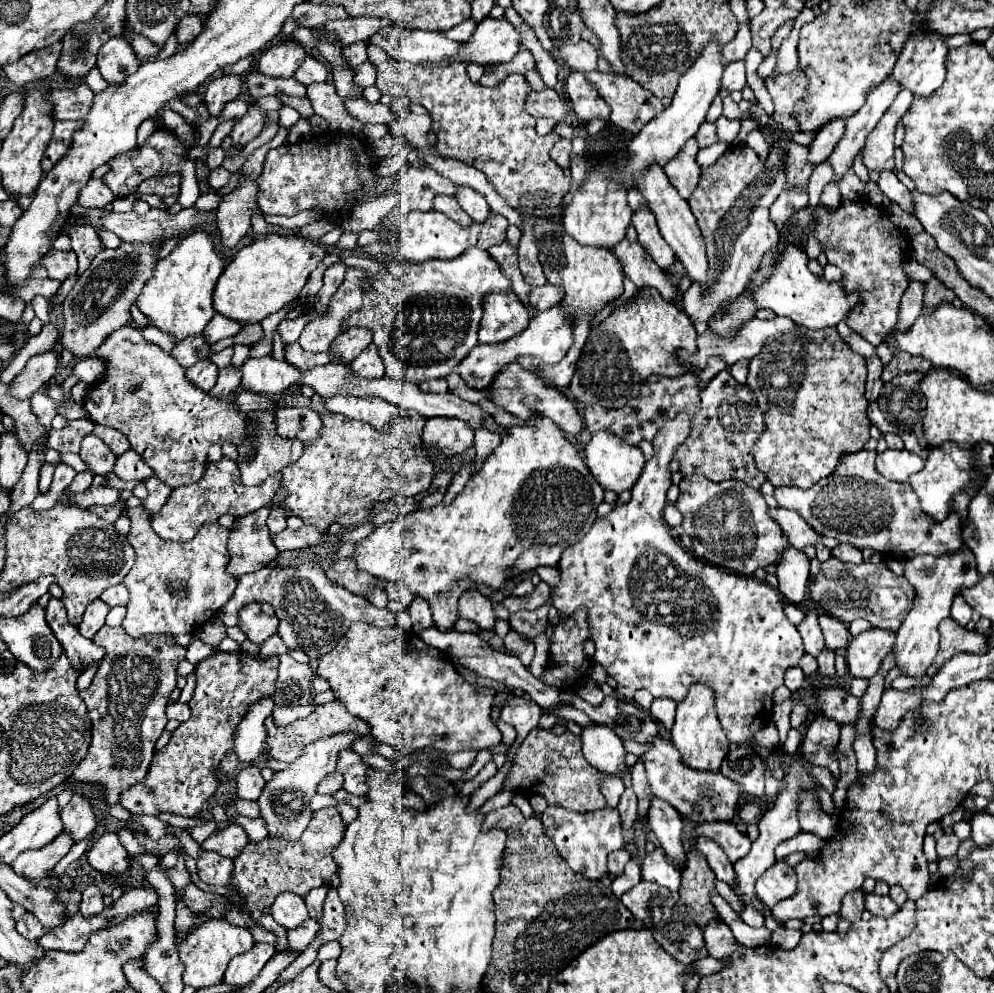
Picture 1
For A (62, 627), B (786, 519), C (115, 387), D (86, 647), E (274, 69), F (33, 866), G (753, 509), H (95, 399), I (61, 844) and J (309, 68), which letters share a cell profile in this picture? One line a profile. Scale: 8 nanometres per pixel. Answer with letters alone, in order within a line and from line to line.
A D
B
C H
E
F I
G
J

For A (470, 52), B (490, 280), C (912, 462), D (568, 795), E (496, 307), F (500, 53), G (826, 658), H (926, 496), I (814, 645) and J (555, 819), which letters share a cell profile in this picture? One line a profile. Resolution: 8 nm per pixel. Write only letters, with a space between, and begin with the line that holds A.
A F
B
C
D
E
G
H
I
J

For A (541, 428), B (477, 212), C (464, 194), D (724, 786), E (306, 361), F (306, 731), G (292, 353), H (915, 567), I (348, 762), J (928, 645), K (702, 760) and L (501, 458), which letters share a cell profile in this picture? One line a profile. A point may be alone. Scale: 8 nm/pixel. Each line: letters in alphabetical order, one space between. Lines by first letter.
A L
B C
D
E G
F
H J
I
K

